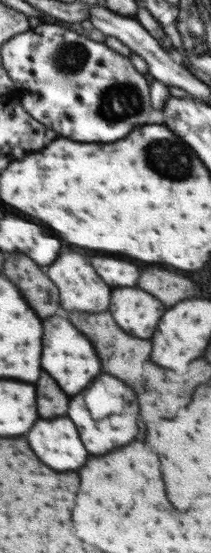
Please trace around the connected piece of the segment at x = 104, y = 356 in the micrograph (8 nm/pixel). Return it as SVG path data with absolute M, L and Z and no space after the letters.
M104 311L104 313L70 313L68 317L72 317L72 321L76 321L76 325L80 325L80 329L84 329L84 333L88 333L88 337L92 337L92 345L96 345L96 351L100 353L104 373L110 373L110 375L122 379L130 387L134 387L142 379L142 367L150 359L150 347L152 347L150 341L136 339L136 337L124 333L114 323L114 319L108 311Z

